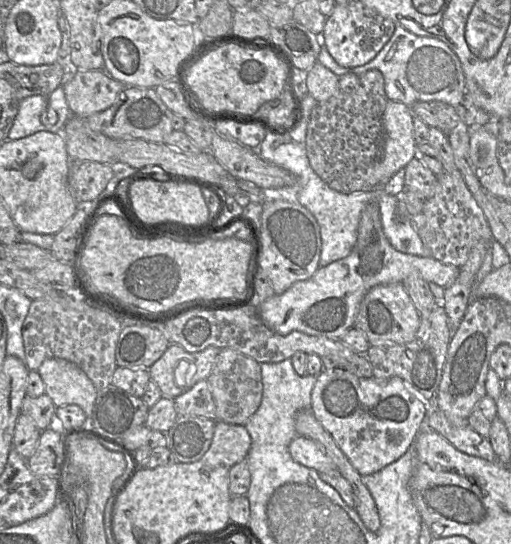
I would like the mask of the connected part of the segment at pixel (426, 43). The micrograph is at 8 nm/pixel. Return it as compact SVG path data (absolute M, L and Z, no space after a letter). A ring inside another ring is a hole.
M396 25L392 37L381 51L364 65L353 68L342 67L324 47L317 61L338 77L350 72L361 75L368 70L377 69L384 77L387 99L402 102L407 106L413 106L416 102L441 101L455 108L466 92L465 75L455 52L441 40L418 36L400 25Z

